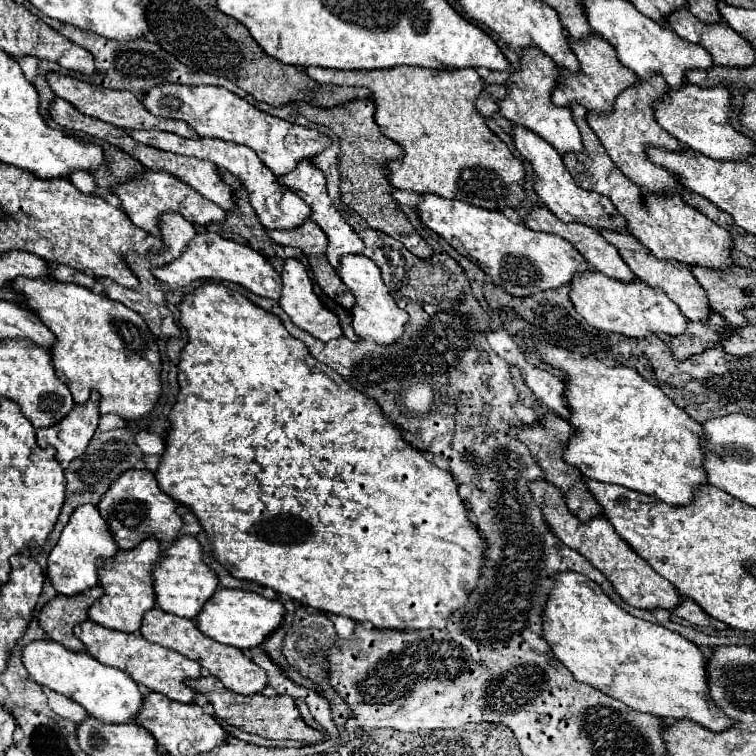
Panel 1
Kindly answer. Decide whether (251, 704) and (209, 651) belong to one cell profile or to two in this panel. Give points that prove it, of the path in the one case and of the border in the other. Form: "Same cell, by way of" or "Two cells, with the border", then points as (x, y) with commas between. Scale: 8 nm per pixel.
Two cells, with the border (204, 673), (219, 679), (226, 689), (230, 689), (234, 693), (255, 695), (262, 692)

